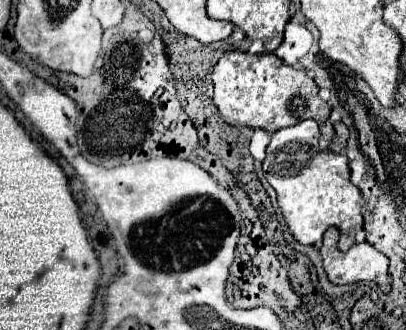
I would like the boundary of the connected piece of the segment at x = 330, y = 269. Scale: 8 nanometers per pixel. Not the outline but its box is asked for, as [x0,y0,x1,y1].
[321,228,389,290]

